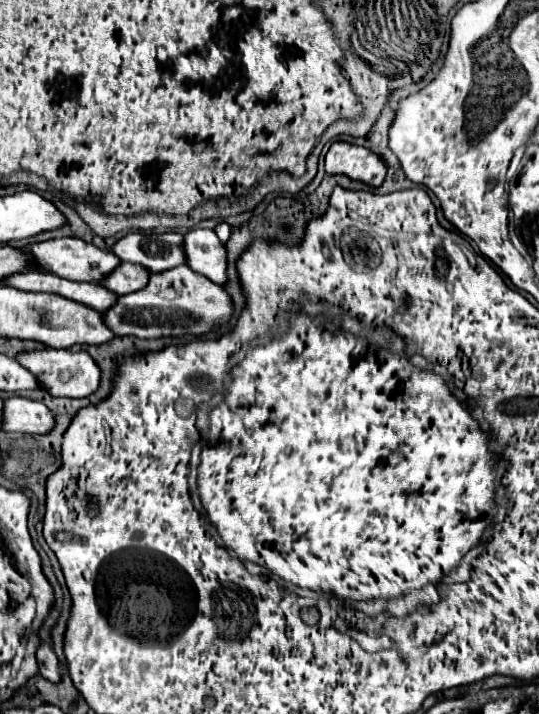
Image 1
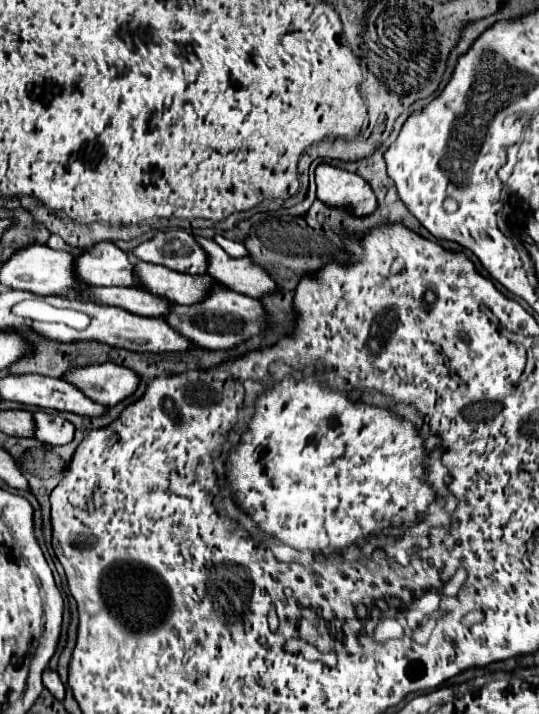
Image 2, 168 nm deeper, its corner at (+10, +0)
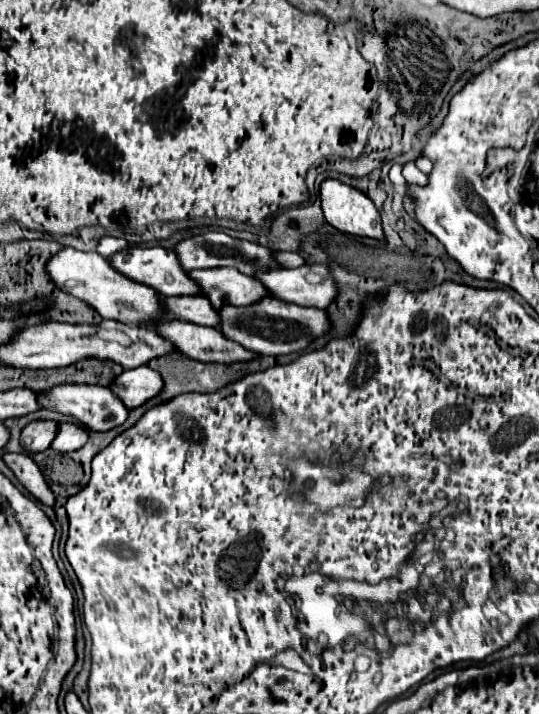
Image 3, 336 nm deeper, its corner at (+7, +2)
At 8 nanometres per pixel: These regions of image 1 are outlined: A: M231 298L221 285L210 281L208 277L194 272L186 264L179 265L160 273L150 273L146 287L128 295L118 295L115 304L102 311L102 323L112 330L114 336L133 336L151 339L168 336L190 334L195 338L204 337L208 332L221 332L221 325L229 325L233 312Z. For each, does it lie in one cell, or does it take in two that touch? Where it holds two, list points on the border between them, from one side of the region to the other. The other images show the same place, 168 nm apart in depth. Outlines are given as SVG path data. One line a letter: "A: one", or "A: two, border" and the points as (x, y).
A: one

